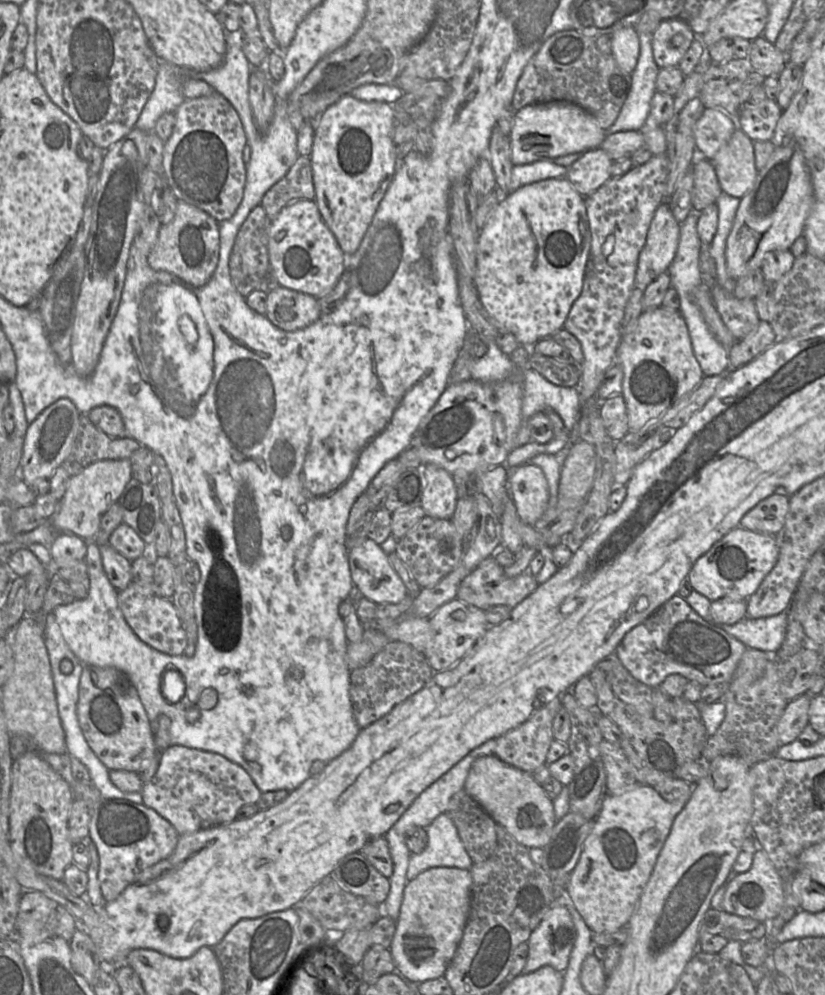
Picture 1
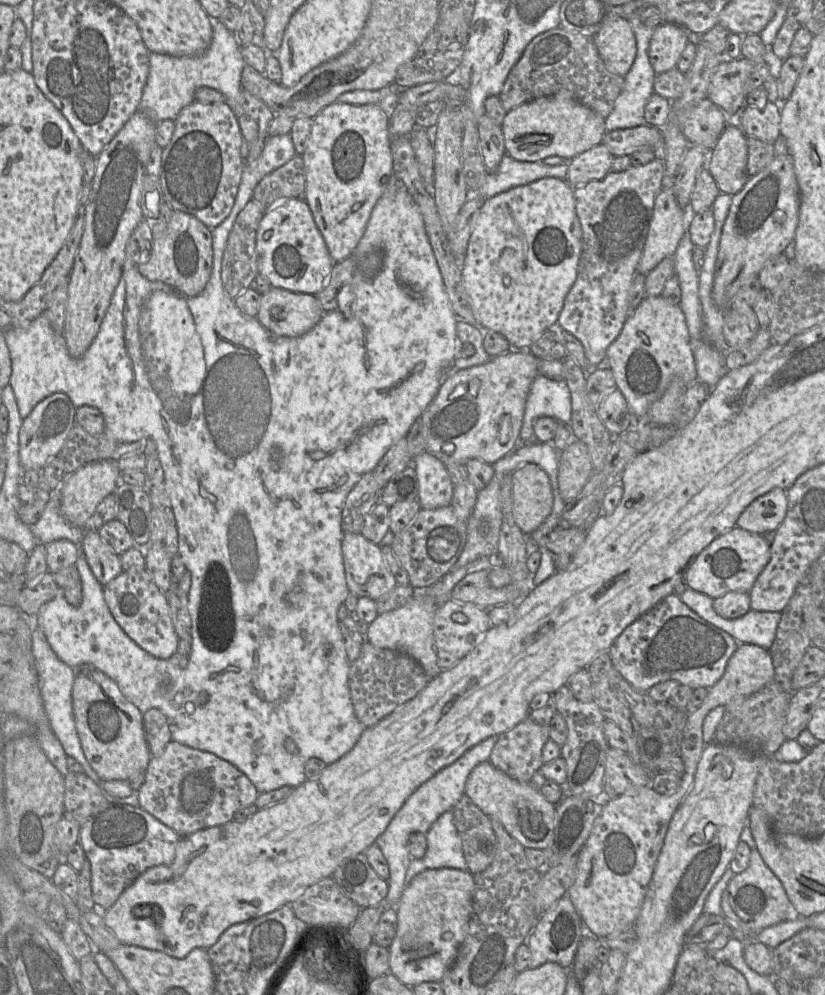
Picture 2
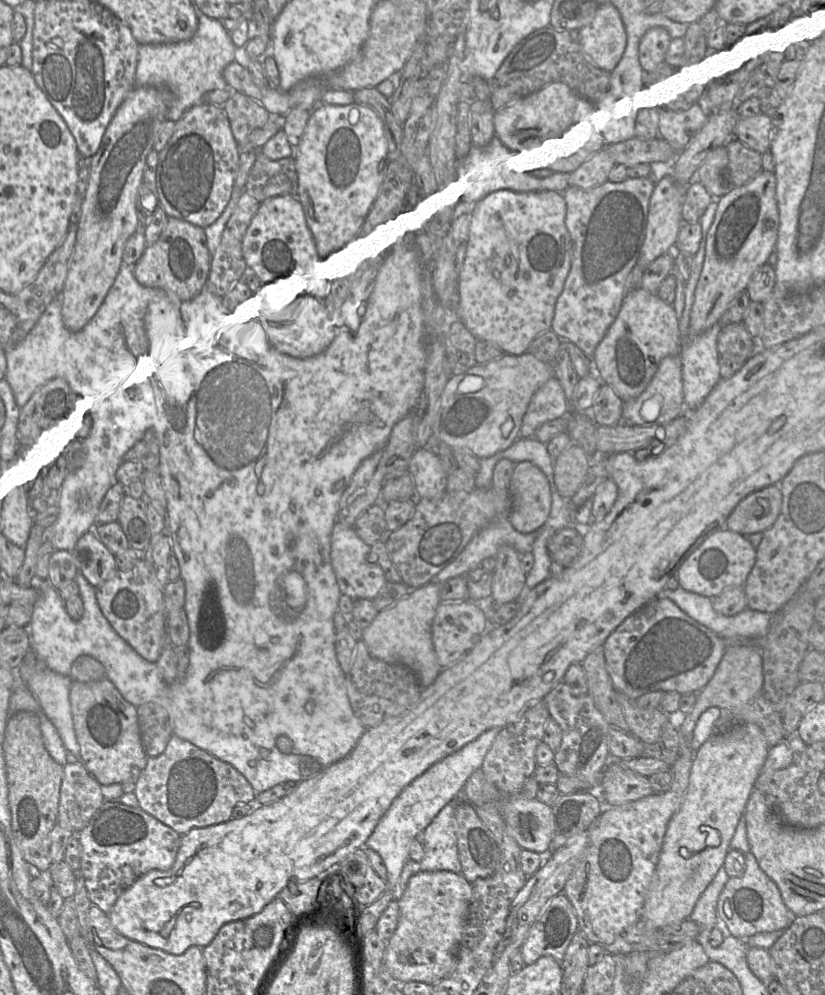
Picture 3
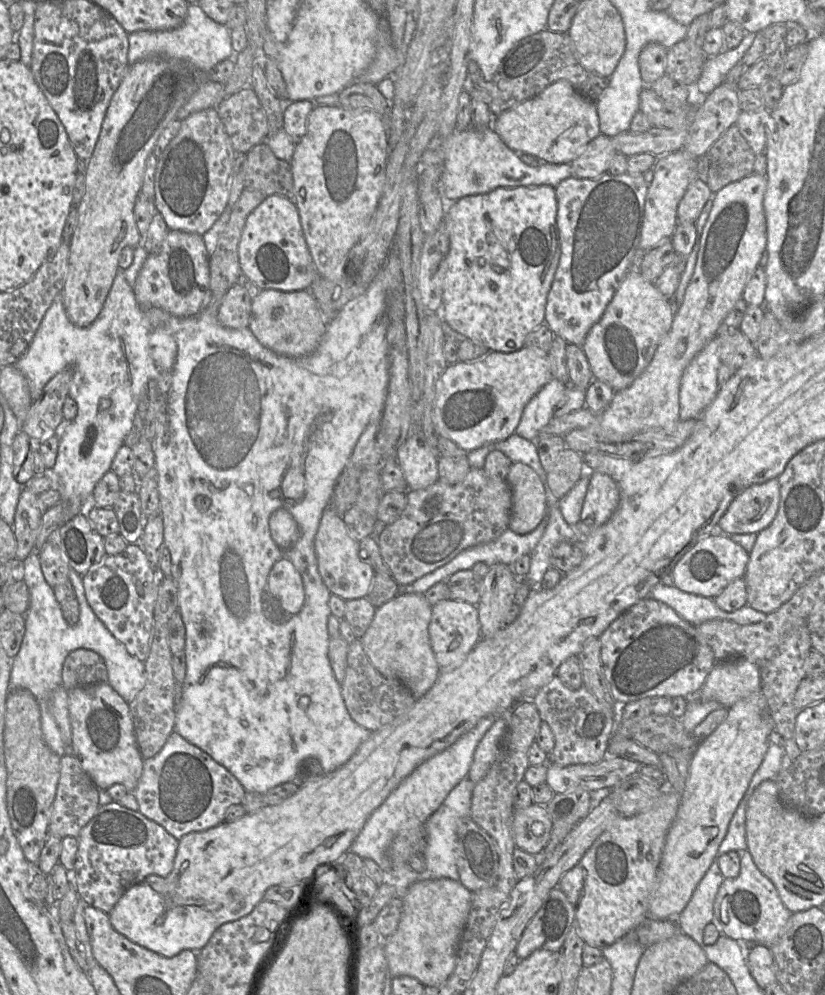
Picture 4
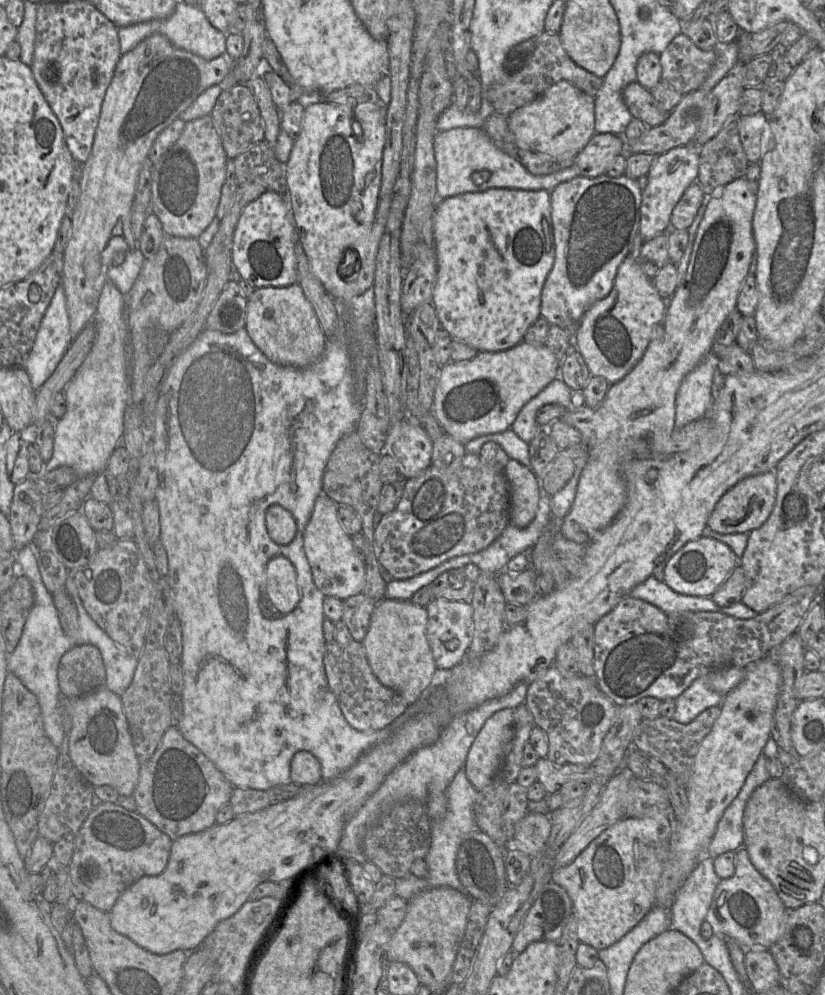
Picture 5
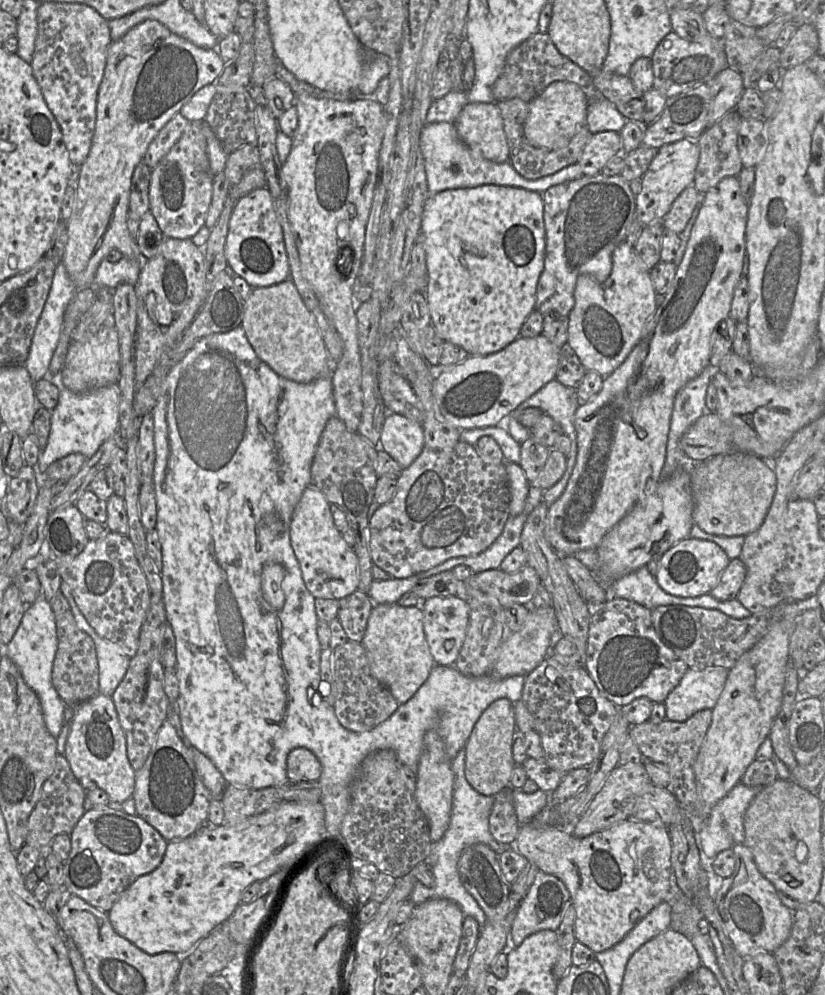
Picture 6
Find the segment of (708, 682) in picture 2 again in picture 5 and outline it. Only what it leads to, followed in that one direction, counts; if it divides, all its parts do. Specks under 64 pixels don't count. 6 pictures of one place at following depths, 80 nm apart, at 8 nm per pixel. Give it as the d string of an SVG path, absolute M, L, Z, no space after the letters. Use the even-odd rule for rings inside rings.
M630 596L594 624L594 669L599 689L618 707L636 703L647 696L661 701L676 699L696 678L712 670L699 665L694 651L685 646L669 626L664 611Z

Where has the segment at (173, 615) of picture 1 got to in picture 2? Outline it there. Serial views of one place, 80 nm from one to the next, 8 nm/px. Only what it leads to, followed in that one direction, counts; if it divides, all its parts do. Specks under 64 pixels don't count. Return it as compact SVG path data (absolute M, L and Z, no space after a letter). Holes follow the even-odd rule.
M146 568L123 570L117 577L103 585L103 594L116 622L140 648L158 659L169 659L177 652L179 637L173 626L167 595L156 585Z

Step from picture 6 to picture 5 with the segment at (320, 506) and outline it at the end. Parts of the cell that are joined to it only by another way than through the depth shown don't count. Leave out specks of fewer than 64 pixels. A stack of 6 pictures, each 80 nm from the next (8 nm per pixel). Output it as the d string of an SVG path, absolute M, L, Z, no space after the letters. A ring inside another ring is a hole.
M321 493L314 504L311 517L303 533L303 547L317 588L325 596L345 600L363 593L366 565L349 536L338 521L337 503Z

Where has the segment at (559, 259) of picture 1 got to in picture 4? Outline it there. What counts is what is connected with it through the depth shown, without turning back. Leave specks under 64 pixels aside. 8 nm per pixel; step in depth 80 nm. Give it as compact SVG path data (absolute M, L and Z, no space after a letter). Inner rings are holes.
M550 185L496 188L486 194L465 196L450 203L447 206L443 222L443 225L449 233L450 249L447 256L443 301L440 310L441 319L463 337L481 343L489 351L510 353L524 347L526 336L539 325L545 323L547 296L551 288L561 254L561 244L556 223L556 215L557 199L555 187Z

